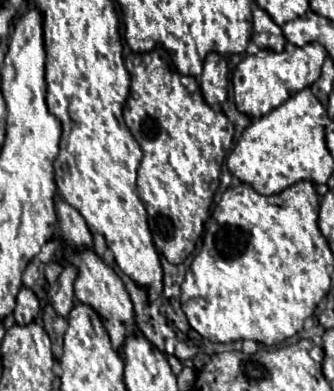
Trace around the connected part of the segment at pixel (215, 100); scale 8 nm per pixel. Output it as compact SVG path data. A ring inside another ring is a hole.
M208 53L200 75L200 89L208 105L220 105L228 97L228 63L218 53Z

